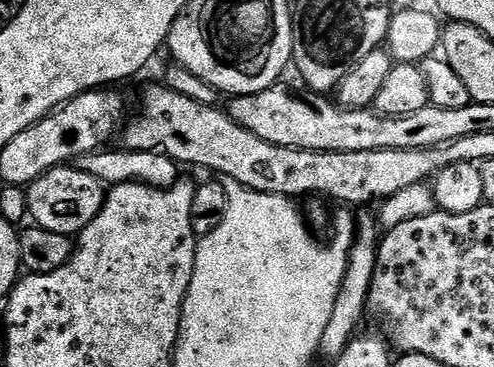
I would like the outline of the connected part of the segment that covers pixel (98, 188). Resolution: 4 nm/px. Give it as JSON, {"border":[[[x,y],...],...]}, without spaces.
{"border":[[[75,166],[52,168],[34,184],[28,185],[28,219],[43,230],[76,237],[99,214],[105,201],[106,185]]]}

